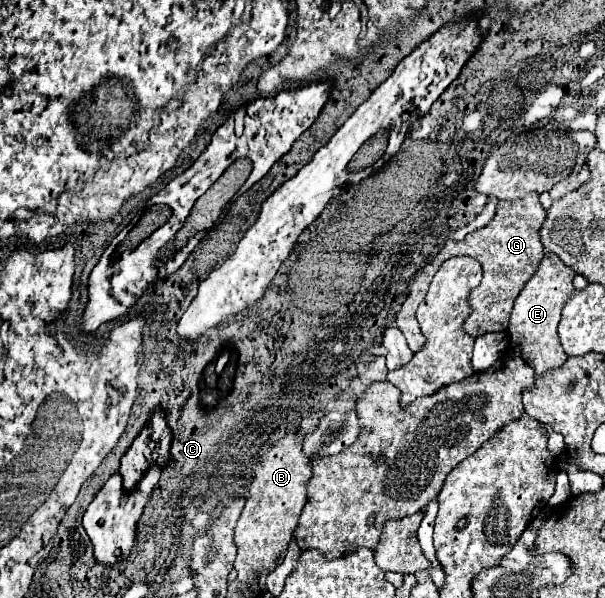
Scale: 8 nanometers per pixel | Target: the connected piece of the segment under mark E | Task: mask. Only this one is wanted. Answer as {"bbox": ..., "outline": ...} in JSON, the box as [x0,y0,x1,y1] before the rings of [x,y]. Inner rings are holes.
{"bbox":[508,254,576,376],"outline":[[[544,254],[534,276],[528,280],[528,284],[514,302],[514,310],[508,326],[508,338],[510,338],[508,354],[526,358],[528,364],[536,370],[536,376],[542,376],[550,368],[558,368],[558,364],[566,360],[556,328],[558,328],[558,316],[562,312],[562,304],[566,302],[566,296],[574,290],[572,286],[574,276],[576,276],[574,270],[566,266],[558,256]]]}

